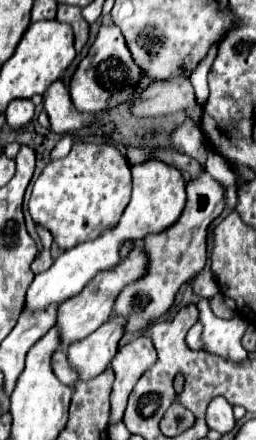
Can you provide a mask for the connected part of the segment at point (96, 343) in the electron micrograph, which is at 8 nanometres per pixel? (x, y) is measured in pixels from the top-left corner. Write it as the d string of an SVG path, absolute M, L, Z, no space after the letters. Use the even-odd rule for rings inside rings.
M112 316L84 340L70 344L68 358L70 364L78 368L80 380L92 380L110 366L118 352L118 342L124 336L124 328L126 320L122 316Z

